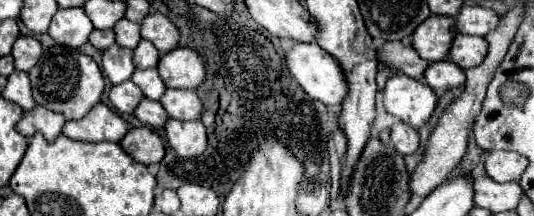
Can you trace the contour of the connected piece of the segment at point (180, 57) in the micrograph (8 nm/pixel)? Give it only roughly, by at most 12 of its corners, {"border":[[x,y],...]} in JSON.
{"border":[[191,48],[167,52],[157,70],[167,88],[197,88],[207,78]]}

